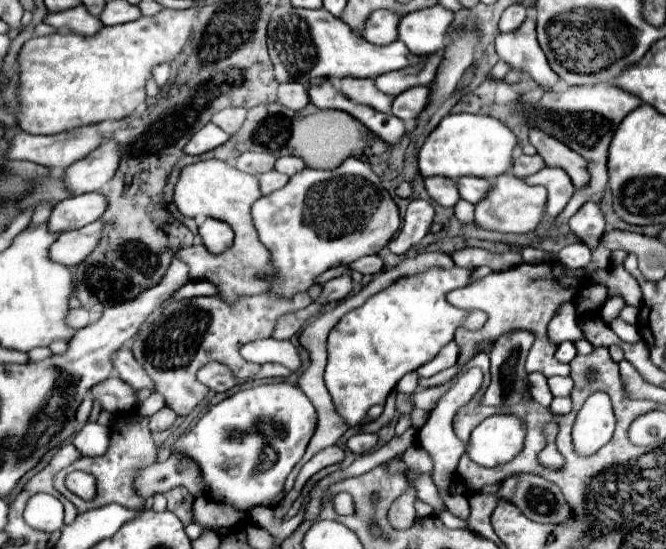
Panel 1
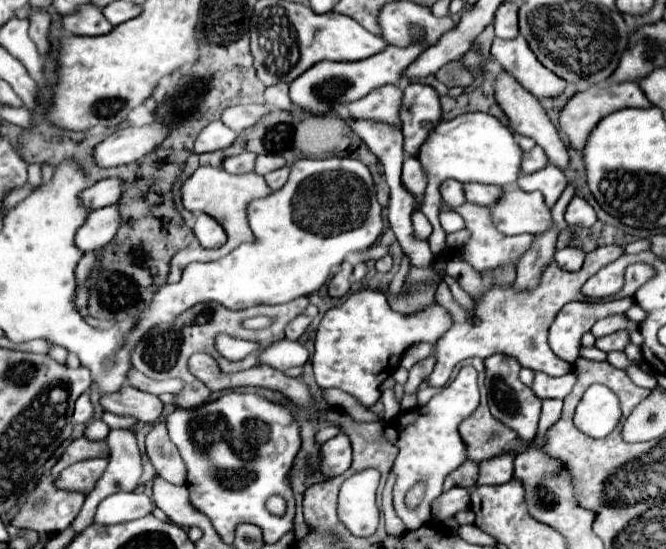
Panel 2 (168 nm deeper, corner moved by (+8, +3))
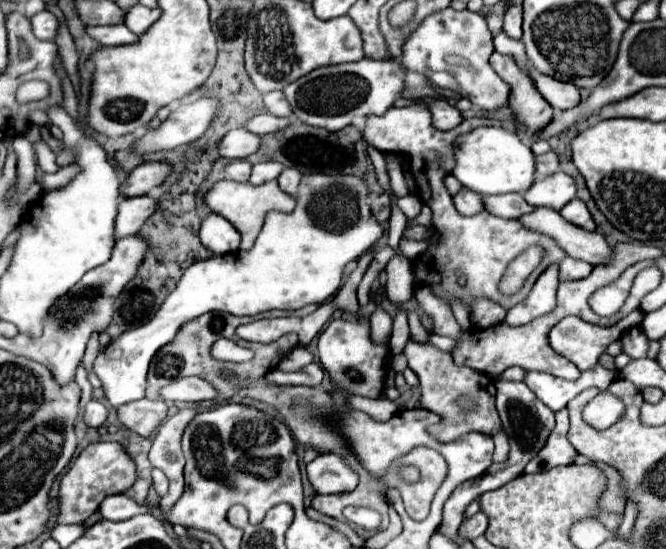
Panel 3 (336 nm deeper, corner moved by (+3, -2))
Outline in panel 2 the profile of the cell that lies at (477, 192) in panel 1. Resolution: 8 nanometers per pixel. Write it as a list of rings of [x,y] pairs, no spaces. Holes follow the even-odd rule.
[[[465,184],[465,196],[469,202],[479,206],[493,206],[503,194],[501,186],[481,186],[481,184]]]

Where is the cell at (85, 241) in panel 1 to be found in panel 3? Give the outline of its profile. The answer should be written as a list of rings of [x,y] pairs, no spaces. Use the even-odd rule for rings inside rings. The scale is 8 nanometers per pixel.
[[[148,195],[120,199],[114,237],[122,239],[126,235],[136,235],[144,225],[144,221],[154,213],[154,209],[156,209],[156,199]]]

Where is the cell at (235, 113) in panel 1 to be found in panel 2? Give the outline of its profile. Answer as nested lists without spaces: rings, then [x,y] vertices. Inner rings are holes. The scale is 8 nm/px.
[[[249,104],[249,106],[231,106],[229,110],[225,110],[225,114],[221,116],[221,122],[225,126],[229,126],[235,132],[243,132],[245,128],[251,128],[253,124],[257,124],[257,120],[261,116],[265,116],[267,112],[271,112],[269,106],[259,106],[259,104]]]

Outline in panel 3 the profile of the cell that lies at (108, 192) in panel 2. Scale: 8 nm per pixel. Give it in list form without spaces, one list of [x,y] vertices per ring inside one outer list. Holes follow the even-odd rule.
[[[144,163],[128,173],[120,183],[122,197],[138,197],[150,193],[154,187],[162,185],[170,173],[168,163]]]

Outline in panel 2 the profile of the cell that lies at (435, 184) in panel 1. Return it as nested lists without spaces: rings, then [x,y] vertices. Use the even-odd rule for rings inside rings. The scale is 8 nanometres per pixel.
[[[447,180],[441,184],[441,198],[449,204],[449,206],[461,206],[465,204],[465,192],[463,192],[463,184],[457,180]]]

